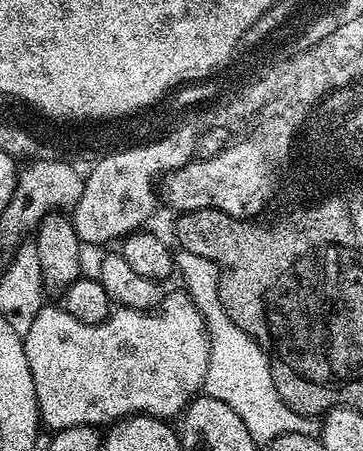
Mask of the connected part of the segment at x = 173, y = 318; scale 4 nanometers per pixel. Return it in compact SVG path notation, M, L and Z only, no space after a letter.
M176 288L172 294L170 291L163 301L150 312L119 308L101 324L81 324L77 320L73 320L73 316L69 316L67 310L60 308L58 305L55 306L50 306L50 304L44 305L33 318L27 334L22 337L25 360L29 360L29 372L33 372L33 384L37 392L39 416L42 425L48 431L58 432L65 428L73 428L74 426L93 426L99 428L102 427L102 422L114 424L128 416L137 414L150 414L153 418L171 420L174 419L174 414L175 417L182 415L183 411L187 408L187 403L203 390L203 381L207 375L207 365L209 364L211 340L207 337L206 322L203 321L201 314L197 312L191 297L182 289Z

